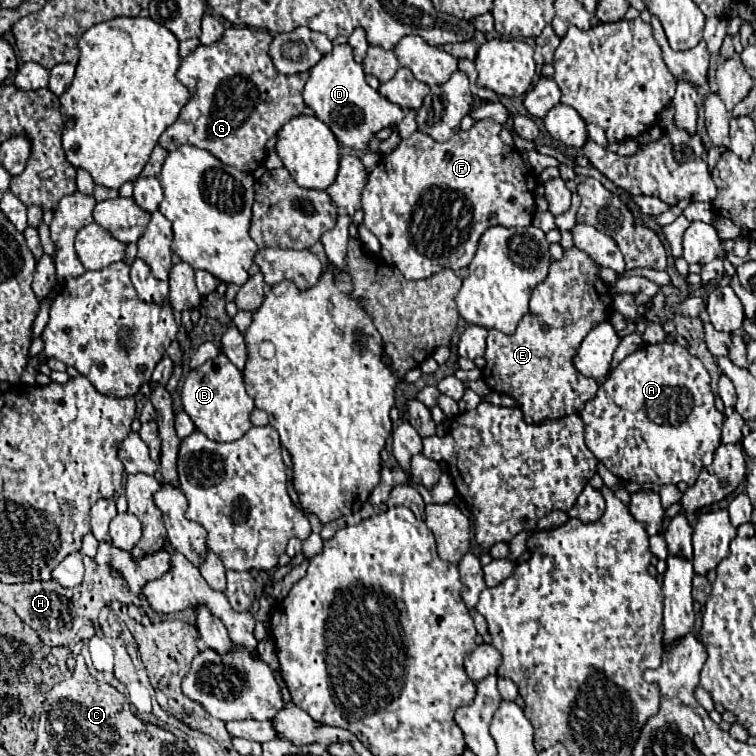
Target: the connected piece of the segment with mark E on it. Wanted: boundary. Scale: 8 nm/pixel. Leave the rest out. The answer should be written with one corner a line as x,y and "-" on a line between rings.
577,247
563,253
563,259
553,261
549,267
549,277
535,287
531,295
531,311
519,321
517,331
513,335
503,335
495,329
489,329
487,337
487,365
483,369
483,381
497,393
509,393
513,399
517,399
521,411
525,413
525,419
529,423
539,423
541,419
559,419
561,415
575,415
581,413
581,407
593,395
597,393
597,381
583,377
571,363
573,355
577,353
577,347
581,345
581,339
599,323
609,319
611,313
611,291
605,281
597,275
599,265
589,259
583,251

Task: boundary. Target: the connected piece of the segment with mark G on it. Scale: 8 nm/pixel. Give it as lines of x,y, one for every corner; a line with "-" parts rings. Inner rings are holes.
229,27
225,35
213,45
199,45
193,53
189,53
177,71
177,79
189,89
189,101
181,109
177,121
163,131
159,137
159,145
165,151
175,151
179,145
193,145
209,151
221,163
237,167
243,173
255,171
265,161
265,143
293,117
303,113
303,85
309,73
297,73
293,77
277,75
273,71
273,63
267,55
271,33
253,27

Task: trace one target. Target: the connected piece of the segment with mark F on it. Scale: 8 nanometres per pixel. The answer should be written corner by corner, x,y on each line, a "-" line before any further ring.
481,119
477,121
469,131
459,131
457,135
453,135
453,139
445,141
445,143
437,143
433,139
429,139
429,135
421,135
419,131
413,133
409,139
403,139
391,155
383,157
379,161
379,165
369,173
367,177
367,185
361,191
361,205
363,205
363,225
379,239
381,247
387,249
393,257
393,265
405,275
405,279
427,279
435,273
439,273
441,269
463,269
471,263
475,251
477,251
477,243
481,239
481,235
493,227
493,225
503,225
503,227
527,227
531,225
531,219
535,215
535,187
537,187
537,177
533,173
529,173
529,169
525,167
521,153
515,147
509,147
501,141
499,131
503,127
499,123
495,123
493,119

